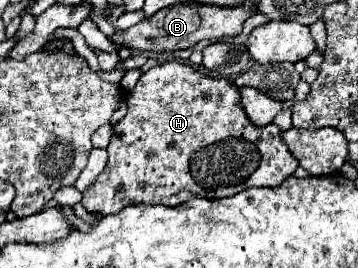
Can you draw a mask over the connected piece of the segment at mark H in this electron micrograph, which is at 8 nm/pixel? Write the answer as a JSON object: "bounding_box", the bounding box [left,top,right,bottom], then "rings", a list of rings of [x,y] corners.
{"bounding_box":[83,61,299,215],"rings":[[[171,61],[171,63],[163,63],[163,65],[157,65],[153,67],[151,71],[143,73],[141,79],[137,81],[135,89],[127,93],[127,115],[113,125],[113,137],[111,137],[111,143],[107,147],[108,161],[102,174],[95,179],[93,187],[89,191],[83,193],[83,207],[89,211],[89,213],[99,213],[99,215],[111,215],[111,213],[119,213],[121,209],[129,207],[129,205],[181,205],[185,201],[189,201],[191,197],[207,197],[207,199],[223,199],[223,197],[231,197],[239,191],[245,191],[249,187],[277,187],[281,185],[289,175],[295,173],[295,169],[299,167],[297,159],[289,153],[287,145],[283,143],[281,139],[281,129],[273,123],[265,125],[265,127],[257,127],[253,125],[243,107],[241,107],[241,95],[239,95],[239,89],[223,79],[223,77],[209,77],[209,75],[203,75],[199,71],[195,71],[191,65],[187,63],[179,63],[179,61]]]}

